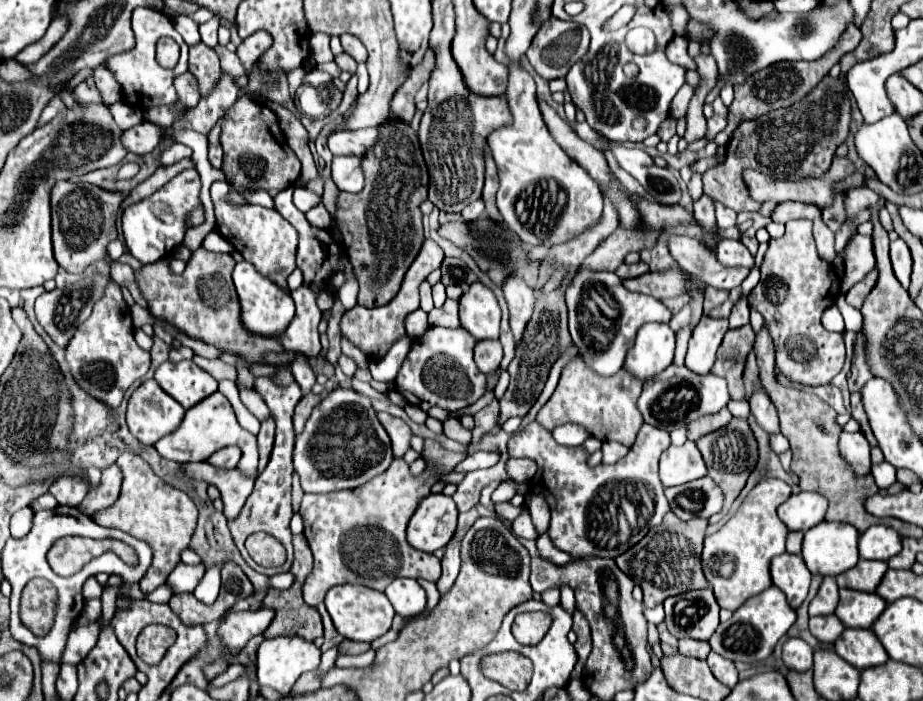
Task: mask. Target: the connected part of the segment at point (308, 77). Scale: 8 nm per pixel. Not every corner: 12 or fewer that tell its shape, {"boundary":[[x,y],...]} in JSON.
{"boundary":[[314,68],[302,84],[318,87],[332,80],[328,73]]}

